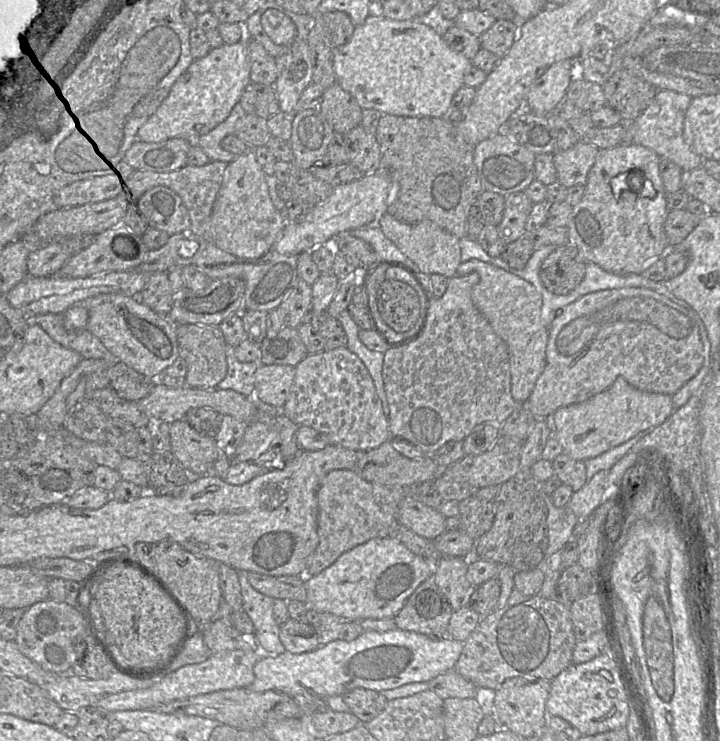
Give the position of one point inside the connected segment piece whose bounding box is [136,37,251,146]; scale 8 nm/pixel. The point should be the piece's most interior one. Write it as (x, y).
(204, 95)

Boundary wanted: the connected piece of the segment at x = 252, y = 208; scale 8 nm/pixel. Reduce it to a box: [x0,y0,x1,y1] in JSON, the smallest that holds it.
[211,149,286,259]

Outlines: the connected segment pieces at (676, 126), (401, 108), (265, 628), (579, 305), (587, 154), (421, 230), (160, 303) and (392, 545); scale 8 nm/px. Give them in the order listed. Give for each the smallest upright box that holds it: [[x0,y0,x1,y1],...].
[[632,89,704,171],[333,11,472,117],[238,571,286,656],[527,287,703,420],[553,141,599,187],[377,212,462,278],[139,272,174,316],[305,538,437,621]]

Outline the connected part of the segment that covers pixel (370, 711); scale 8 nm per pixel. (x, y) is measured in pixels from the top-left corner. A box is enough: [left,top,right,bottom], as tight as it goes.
[342,688,388,725]

